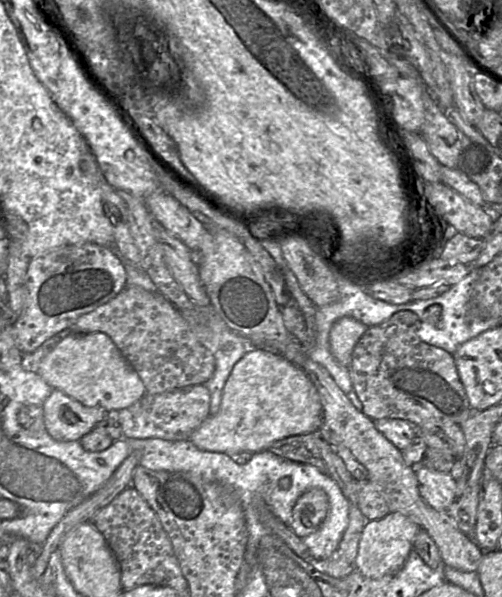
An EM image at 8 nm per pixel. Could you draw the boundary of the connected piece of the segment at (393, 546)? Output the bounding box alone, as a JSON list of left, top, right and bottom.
[355,512,420,579]

